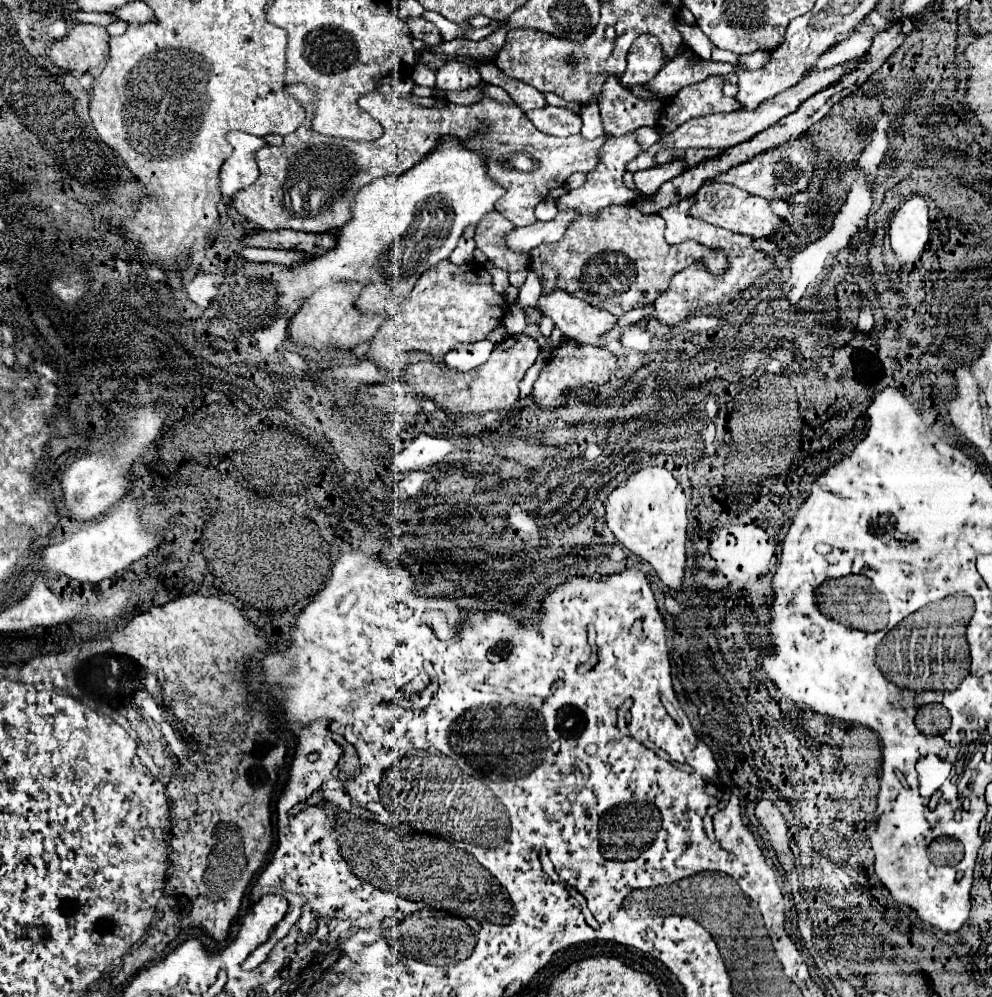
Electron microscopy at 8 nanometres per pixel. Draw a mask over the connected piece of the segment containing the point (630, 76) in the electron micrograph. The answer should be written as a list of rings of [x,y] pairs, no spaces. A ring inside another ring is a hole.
[[[644,34],[632,42],[628,52],[628,68],[624,72],[622,84],[646,84],[662,68],[662,48],[656,36]]]

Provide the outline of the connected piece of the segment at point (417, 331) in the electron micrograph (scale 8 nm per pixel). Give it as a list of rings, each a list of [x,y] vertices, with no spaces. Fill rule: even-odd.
[[[444,260],[434,268],[428,268],[416,280],[414,288],[408,290],[408,294],[396,294],[382,282],[364,284],[356,305],[364,314],[385,312],[387,315],[384,324],[372,338],[366,358],[378,368],[400,370],[408,366],[404,356],[408,350],[430,352],[434,362],[440,362],[458,342],[486,338],[492,330],[502,326],[508,300],[504,294],[494,292],[492,276],[482,264],[470,262],[456,266]]]

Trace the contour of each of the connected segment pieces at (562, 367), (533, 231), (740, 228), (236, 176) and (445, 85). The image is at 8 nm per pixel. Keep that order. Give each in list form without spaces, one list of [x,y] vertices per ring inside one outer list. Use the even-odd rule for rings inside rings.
[[[566,342],[560,350],[556,350],[544,370],[540,372],[540,378],[534,382],[532,396],[542,408],[556,408],[564,402],[564,398],[570,394],[570,390],[586,384],[604,384],[610,374],[616,370],[616,356],[606,350],[606,348],[594,348],[588,344],[578,344],[578,342]]]
[[[560,210],[554,220],[548,220],[548,222],[538,220],[530,226],[514,228],[506,238],[506,244],[508,244],[508,248],[512,248],[516,252],[530,252],[532,248],[536,248],[542,242],[556,242],[564,236],[568,224],[576,216],[578,216],[576,210]]]
[[[706,182],[704,186],[698,188],[698,192],[692,198],[696,198],[696,200],[694,200],[692,208],[688,210],[690,216],[700,218],[700,220],[714,224],[714,226],[722,226],[730,232],[748,234],[752,238],[772,238],[772,234],[782,226],[778,214],[772,212],[772,208],[768,206],[768,202],[764,198],[754,196],[750,192],[744,192],[732,184]]]
[[[240,130],[228,132],[226,140],[234,146],[234,152],[220,170],[220,188],[224,198],[232,198],[236,190],[256,182],[258,164],[254,160],[254,154],[256,150],[266,146],[266,140],[262,136],[254,136]]]
[[[448,62],[436,70],[436,88],[438,90],[466,90],[480,82],[476,68],[460,62]]]

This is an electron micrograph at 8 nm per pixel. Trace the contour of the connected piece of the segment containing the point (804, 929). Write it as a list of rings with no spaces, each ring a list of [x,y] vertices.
[[[808,908],[802,910],[802,916],[800,916],[800,922],[798,922],[798,928],[800,928],[800,934],[804,936],[804,940],[812,942],[814,938],[814,926],[812,926],[812,918],[808,914]]]

